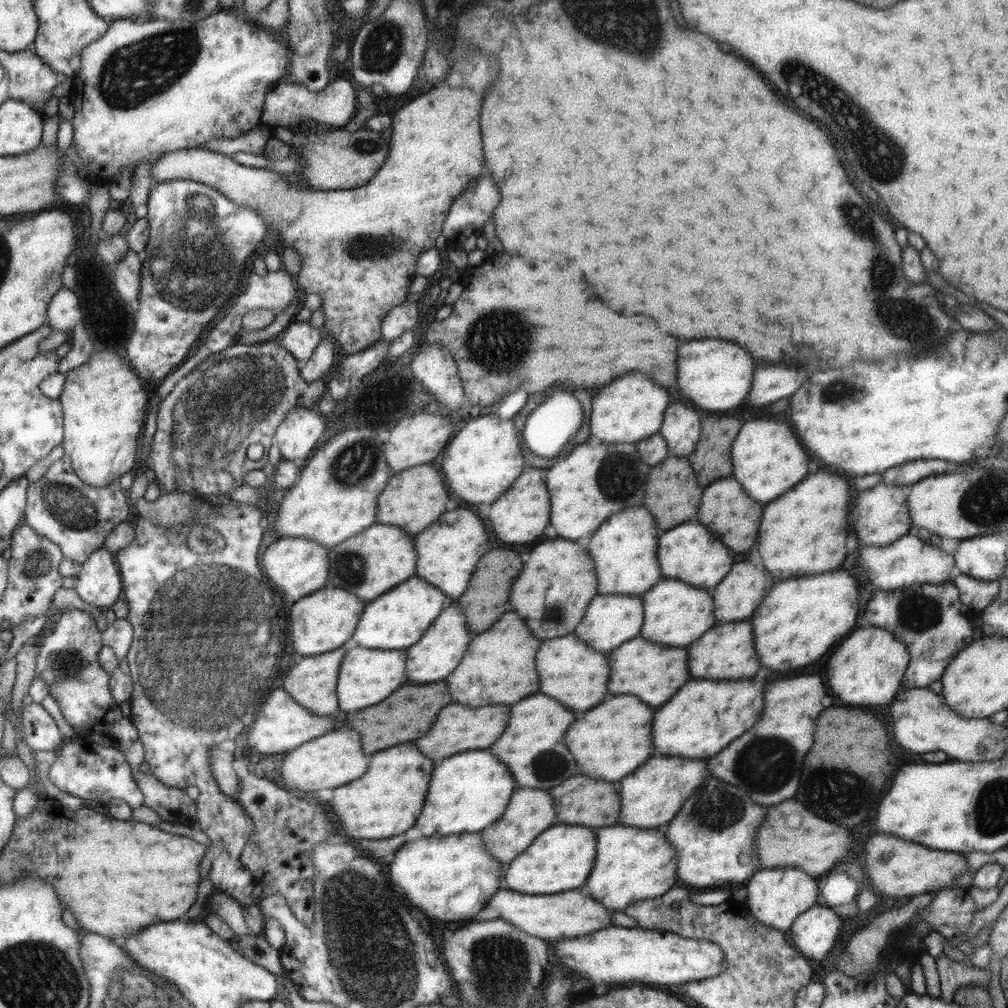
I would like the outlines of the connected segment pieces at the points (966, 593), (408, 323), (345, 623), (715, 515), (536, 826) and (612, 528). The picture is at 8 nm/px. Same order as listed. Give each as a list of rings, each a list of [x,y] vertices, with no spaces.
[[[959,573],[952,578],[958,591],[960,591],[960,601],[970,608],[982,611],[998,599],[1000,582],[998,579],[992,581],[980,581],[964,573]]]
[[[406,301],[388,311],[381,326],[381,338],[392,341],[413,328],[420,314],[420,302]]]
[[[327,585],[316,592],[298,600],[290,610],[290,638],[296,654],[312,656],[336,650],[345,644],[352,644],[358,622],[366,602],[355,594],[336,586]]]
[[[732,476],[719,479],[704,488],[701,501],[697,513],[698,520],[718,538],[719,542],[726,544],[734,552],[746,552],[756,544],[765,506],[762,506],[762,502],[750,499],[741,484]]]
[[[516,788],[500,818],[481,830],[482,842],[494,860],[498,860],[500,864],[510,864],[534,842],[536,836],[559,822],[554,798],[548,792],[548,788]]]
[[[628,508],[606,519],[593,533],[588,552],[594,560],[598,578],[598,594],[643,595],[664,578],[658,562],[660,530],[654,516],[646,508]]]

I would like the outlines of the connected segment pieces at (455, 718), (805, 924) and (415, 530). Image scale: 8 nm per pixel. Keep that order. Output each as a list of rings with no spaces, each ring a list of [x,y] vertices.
[[[450,704],[446,708],[440,710],[436,724],[432,726],[432,730],[424,736],[418,737],[414,742],[416,748],[432,758],[434,762],[440,762],[452,754],[458,752],[466,752],[466,750],[488,749],[492,746],[506,726],[506,718],[508,718],[510,708],[508,706],[482,706],[482,708],[466,708],[462,704]]]
[[[816,904],[800,914],[788,932],[806,958],[822,960],[834,948],[840,926],[842,917],[839,914],[830,907]]]
[[[414,466],[410,470],[404,470],[402,474],[394,474],[390,478],[386,490],[378,498],[377,523],[394,524],[400,526],[404,532],[410,530],[410,534],[420,534],[426,526],[434,524],[444,512],[446,512],[446,502],[450,500],[444,478],[434,466]]]

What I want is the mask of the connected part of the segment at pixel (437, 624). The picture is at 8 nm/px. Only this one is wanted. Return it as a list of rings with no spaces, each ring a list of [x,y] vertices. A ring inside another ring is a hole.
[[[452,600],[422,635],[422,638],[407,649],[406,674],[408,682],[427,684],[444,680],[460,664],[460,660],[468,648],[468,642],[470,642],[470,634],[472,634],[461,610],[462,608],[458,606],[456,600]]]

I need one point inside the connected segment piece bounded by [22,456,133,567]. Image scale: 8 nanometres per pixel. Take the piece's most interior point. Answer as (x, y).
(60, 506)

